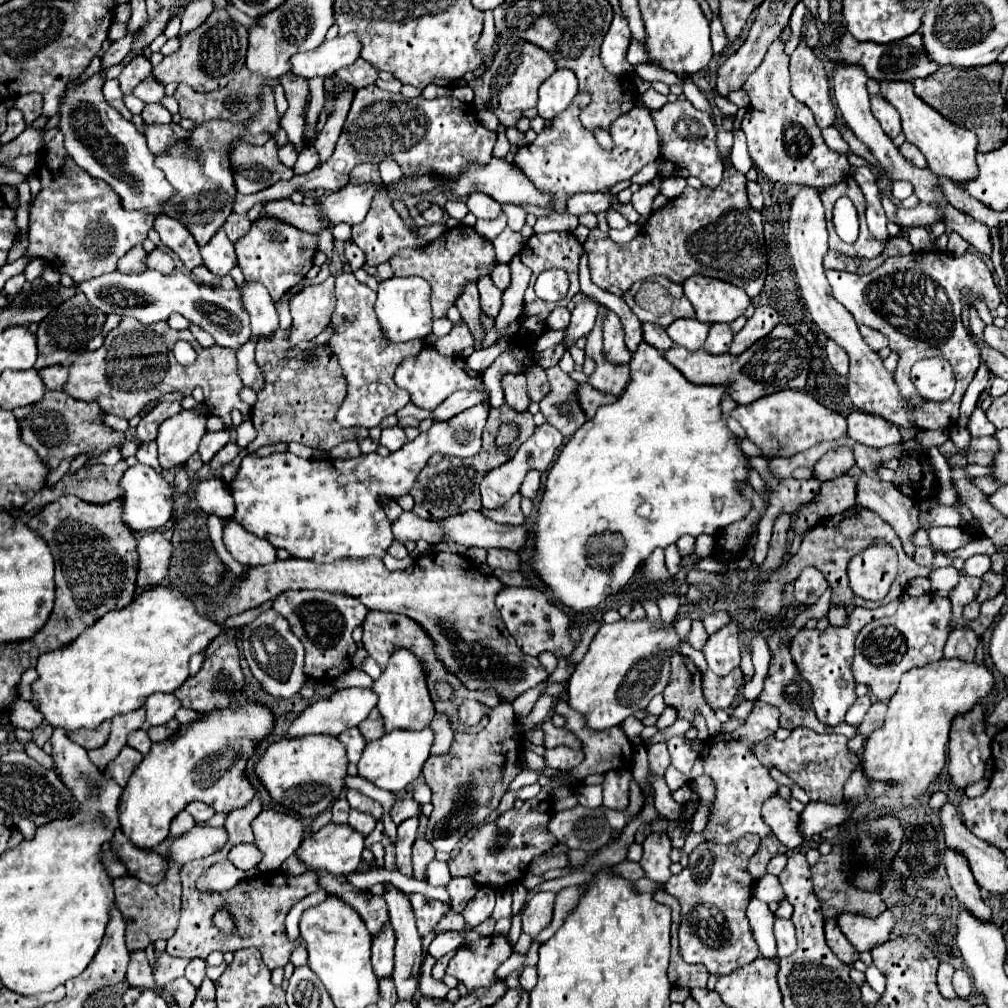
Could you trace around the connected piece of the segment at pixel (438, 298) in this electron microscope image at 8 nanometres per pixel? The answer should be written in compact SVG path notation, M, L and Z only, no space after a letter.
M458 224L454 228L448 228L432 244L396 252L390 258L390 266L396 276L412 276L412 274L424 276L432 284L434 318L444 318L448 308L452 308L454 302L464 292L466 284L478 282L482 276L492 274L492 268L496 266L496 254L494 254L492 242L482 238L472 226Z

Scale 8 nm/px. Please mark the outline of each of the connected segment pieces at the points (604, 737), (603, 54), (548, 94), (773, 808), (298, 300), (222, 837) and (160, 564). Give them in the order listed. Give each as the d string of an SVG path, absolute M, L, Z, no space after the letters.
M561 698L557 699L558 706L556 706L556 714L566 716L566 728L570 728L576 736L580 736L582 740L582 750L586 754L584 762L580 766L576 766L574 770L570 770L570 776L576 778L586 778L588 774L596 774L596 772L610 772L610 770L624 770L632 766L632 744L628 740L628 736L622 732L620 726L612 726L608 730L594 730L588 728L586 720L574 712L572 708L568 708L568 704L564 704Z
M614 16L612 26L600 48L600 58L612 74L632 74L634 72L634 66L626 60L630 42L632 42L632 36L628 32L628 22L624 20L624 16Z
M560 68L556 70L544 84L540 86L538 100L538 116L544 120L552 120L558 116L578 94L578 80L572 70Z
M772 796L764 802L762 816L784 846L798 848L804 844L804 834L800 832L800 814L794 812L780 796Z
M328 276L322 284L304 288L290 300L290 312L294 318L290 328L290 344L314 340L326 328L336 306L334 282L336 276Z
M194 826L190 832L176 838L170 846L168 860L172 864L186 864L196 858L210 856L218 852L228 842L228 832L224 828L210 828L210 826Z
M146 532L142 538L138 538L138 586L158 586L168 576L172 550L172 542L166 540L162 532Z

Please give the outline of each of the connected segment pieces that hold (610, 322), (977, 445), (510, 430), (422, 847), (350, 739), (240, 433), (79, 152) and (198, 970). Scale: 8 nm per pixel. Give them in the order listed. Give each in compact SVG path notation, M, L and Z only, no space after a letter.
M608 312L608 316L604 318L604 356L612 364L628 364L632 358L624 344L624 332L620 328L620 322L612 312Z
M994 436L986 438L972 438L970 448L966 450L966 458L970 464L978 466L990 466L994 462L994 456L998 452L998 440Z
M514 424L502 426L502 428L498 430L498 440L496 440L496 444L506 446L506 444L510 444L512 440L516 440L516 426L514 426Z
M416 838L414 846L412 846L412 864L414 864L414 878L416 880L424 880L426 866L432 858L434 858L432 844L424 838Z
M348 728L348 732L342 732L340 736L340 742L346 746L346 752L348 752L348 760L352 764L358 764L360 756L362 756L362 750L366 746L366 740L364 736L360 734L358 728Z
M244 420L244 422L236 428L236 442L242 444L242 448L246 448L254 438L256 438L256 430L254 430L252 422L250 422L250 420Z
M104 70L76 86L68 84L66 98L60 106L60 132L64 134L64 146L74 162L84 168L90 176L98 176L112 186L120 196L120 204L126 210L140 210L152 218L162 214L164 204L176 194L164 174L154 166L154 154L146 146L146 138L136 130L136 126L120 116L106 100L100 96L104 84Z
M194 958L194 960L190 962L190 966L186 968L186 978L190 980L190 984L192 984L192 986L200 988L202 980L206 978L204 968L206 968L206 962L204 962L204 960L200 960L200 958Z

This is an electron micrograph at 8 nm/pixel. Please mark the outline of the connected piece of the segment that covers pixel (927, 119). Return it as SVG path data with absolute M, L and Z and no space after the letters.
M880 82L880 94L884 94L884 98L890 100L890 104L900 112L906 140L912 142L924 154L930 172L934 172L936 176L950 178L954 182L970 182L978 178L976 166L978 138L972 130L946 120L928 104L924 104L918 96L914 96L910 82Z

